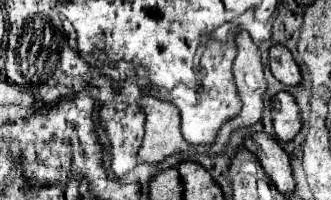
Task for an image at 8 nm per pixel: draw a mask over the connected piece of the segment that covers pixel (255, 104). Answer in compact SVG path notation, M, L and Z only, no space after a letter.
M240 31L236 33L236 59L234 59L234 67L232 67L232 73L234 73L234 83L236 83L236 91L242 99L242 111L238 117L232 117L228 123L224 123L224 127L220 127L218 131L218 137L216 137L216 143L214 145L204 145L200 147L202 153L218 153L222 151L222 147L226 145L230 133L236 129L236 127L242 127L242 125L252 125L256 121L260 121L262 117L262 93L266 91L266 79L264 79L264 73L262 73L262 63L260 63L260 53L258 53L258 47L254 45L252 37L246 33L246 31Z

